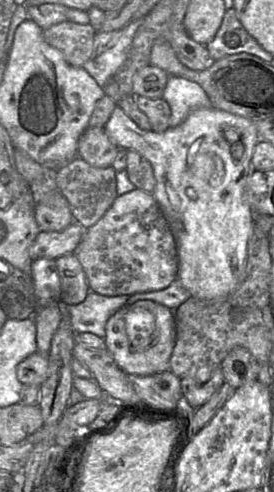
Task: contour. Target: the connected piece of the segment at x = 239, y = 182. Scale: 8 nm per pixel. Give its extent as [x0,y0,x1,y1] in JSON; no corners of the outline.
[104,106,258,300]

